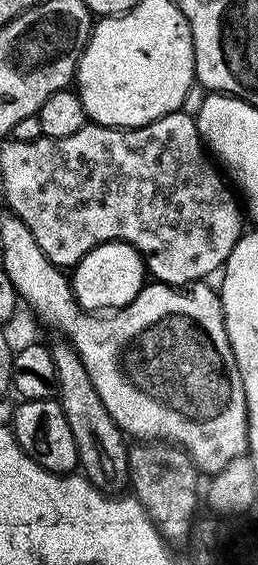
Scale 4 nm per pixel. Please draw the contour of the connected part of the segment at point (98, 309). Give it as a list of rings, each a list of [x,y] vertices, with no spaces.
[[[103,243],[82,257],[70,275],[77,303],[89,313],[108,313],[125,307],[146,286],[144,259],[128,243]]]

